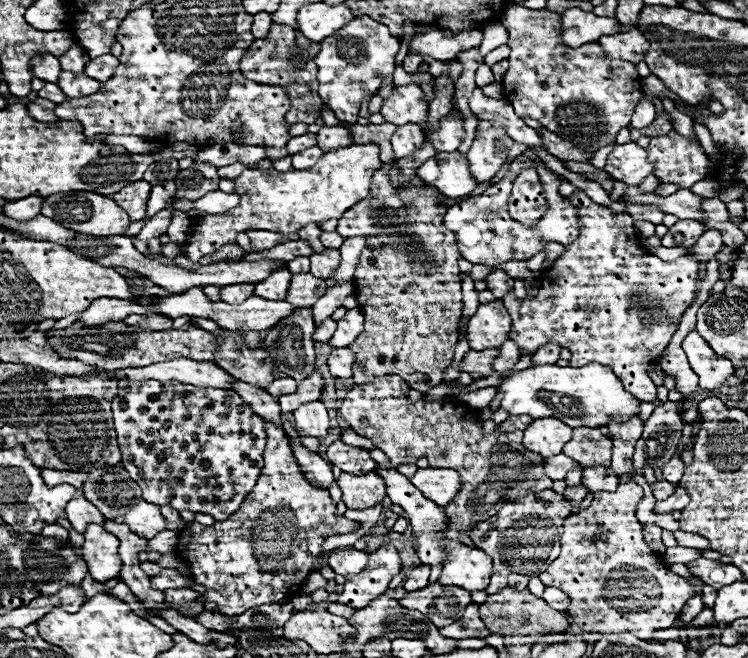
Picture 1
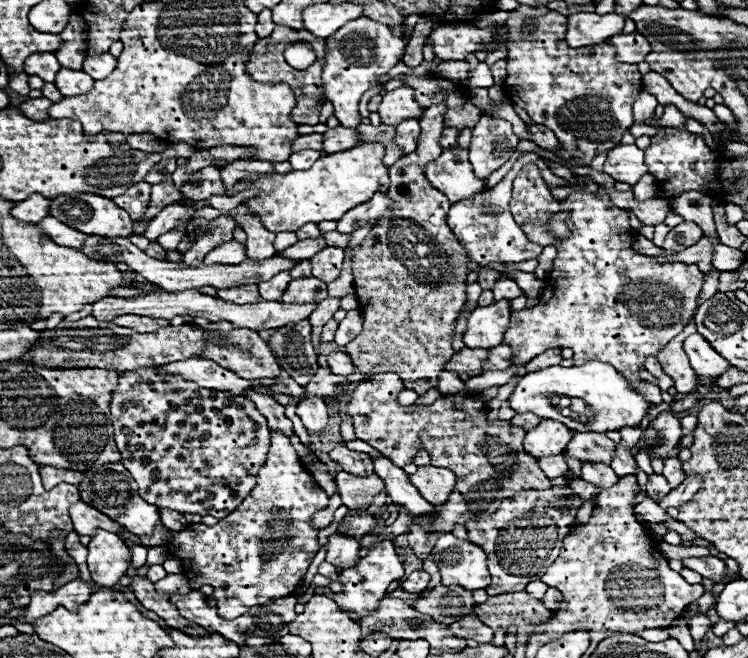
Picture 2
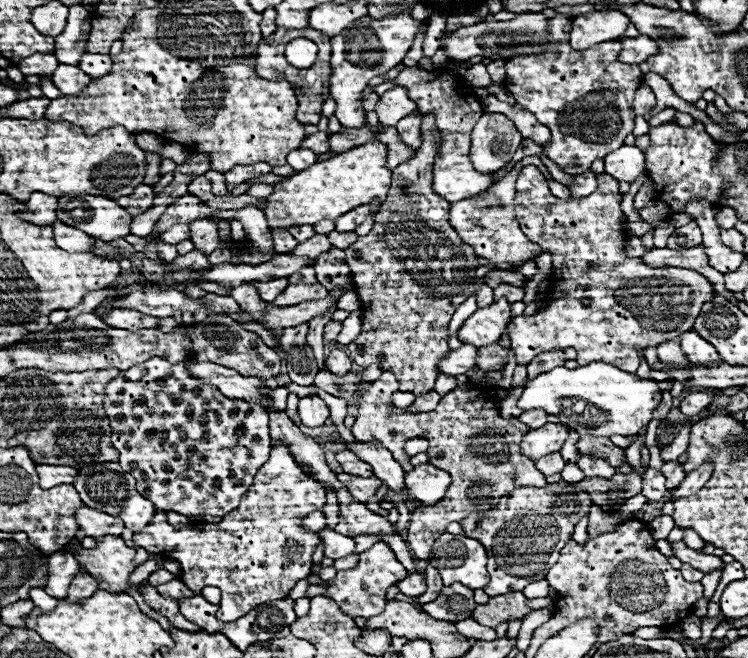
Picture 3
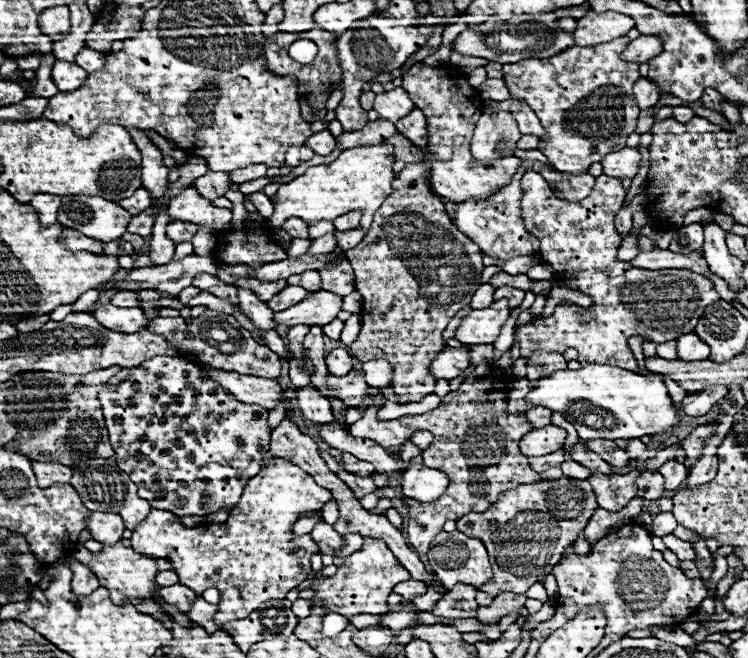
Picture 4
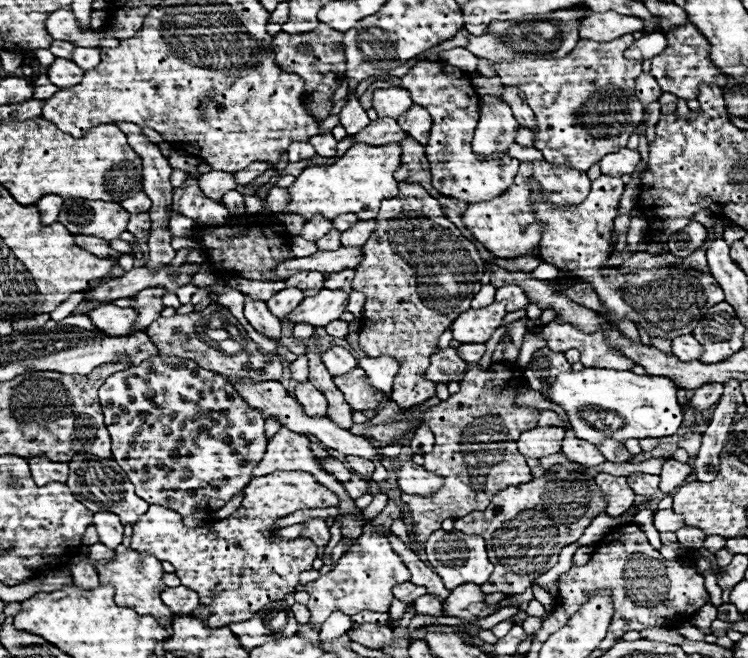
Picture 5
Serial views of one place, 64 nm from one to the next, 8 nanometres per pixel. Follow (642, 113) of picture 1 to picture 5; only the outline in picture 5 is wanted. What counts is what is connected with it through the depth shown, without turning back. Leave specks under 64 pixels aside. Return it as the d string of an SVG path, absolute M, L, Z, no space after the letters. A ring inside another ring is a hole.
M640 74L636 78L636 98L642 102L642 106L648 106L660 98L662 90L658 88L656 80L650 74Z

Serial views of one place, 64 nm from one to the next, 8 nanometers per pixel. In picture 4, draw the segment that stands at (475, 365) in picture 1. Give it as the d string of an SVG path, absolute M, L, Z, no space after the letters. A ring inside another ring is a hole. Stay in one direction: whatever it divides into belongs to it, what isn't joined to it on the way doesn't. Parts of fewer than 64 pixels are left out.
M462 346L462 348L444 348L436 362L432 362L432 374L436 378L444 378L444 380L452 380L456 376L460 376L462 372L470 370L470 348ZM466 366L466 368L462 368Z

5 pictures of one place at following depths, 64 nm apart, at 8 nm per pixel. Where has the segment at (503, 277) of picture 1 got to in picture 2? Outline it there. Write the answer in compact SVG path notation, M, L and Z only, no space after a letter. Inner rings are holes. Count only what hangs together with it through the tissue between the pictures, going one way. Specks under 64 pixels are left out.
M500 276L500 278L496 280L492 292L494 292L496 300L514 300L516 296L520 296L522 290L518 288L518 284L516 284L514 280L510 280L510 278L506 278L506 276Z

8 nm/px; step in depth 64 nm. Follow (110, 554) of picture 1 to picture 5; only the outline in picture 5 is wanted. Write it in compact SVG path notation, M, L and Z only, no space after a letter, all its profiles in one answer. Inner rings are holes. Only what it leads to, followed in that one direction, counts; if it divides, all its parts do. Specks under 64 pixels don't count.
M120 544L114 550L112 558L96 562L96 570L100 576L100 584L114 586L114 602L118 606L136 608L140 614L154 614L154 618L164 626L172 620L174 614L168 610L168 606L160 602L160 590L164 590L166 584L162 584L162 580L160 580L164 570L162 570L162 562L158 558L136 554L132 548L126 548Z

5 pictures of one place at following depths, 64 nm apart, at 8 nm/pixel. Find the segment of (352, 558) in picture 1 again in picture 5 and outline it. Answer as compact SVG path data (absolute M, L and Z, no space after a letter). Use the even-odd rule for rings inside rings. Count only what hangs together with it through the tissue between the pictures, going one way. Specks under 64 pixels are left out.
M310 518L306 520L306 530L302 532L304 538L310 538L316 546L324 548L330 542L330 528L322 518Z

